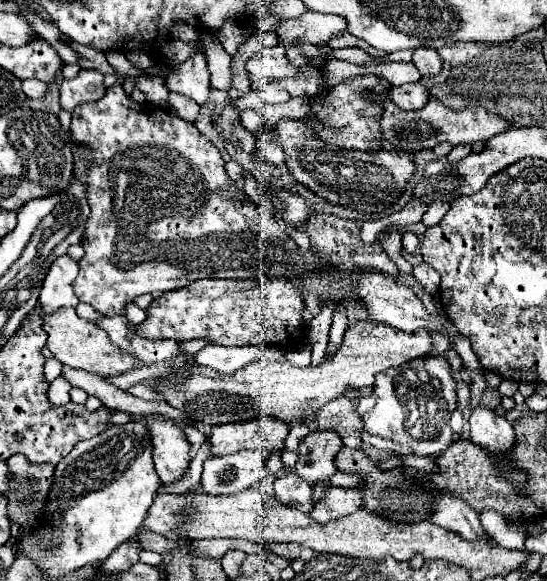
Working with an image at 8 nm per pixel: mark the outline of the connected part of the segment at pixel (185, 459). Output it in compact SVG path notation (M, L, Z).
M147 421L147 427L151 429L151 441L155 445L153 449L153 461L155 471L161 477L163 485L173 485L181 481L189 469L191 463L191 443L187 437L175 427L173 423L165 421Z

